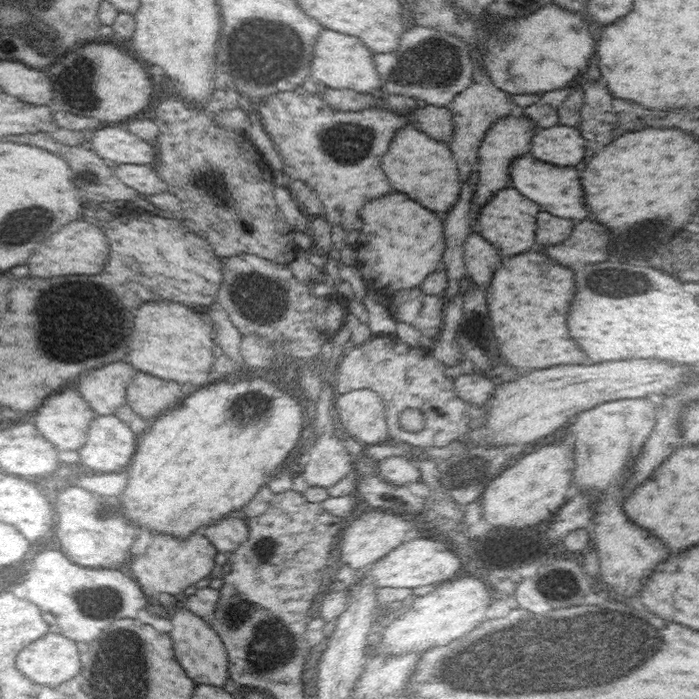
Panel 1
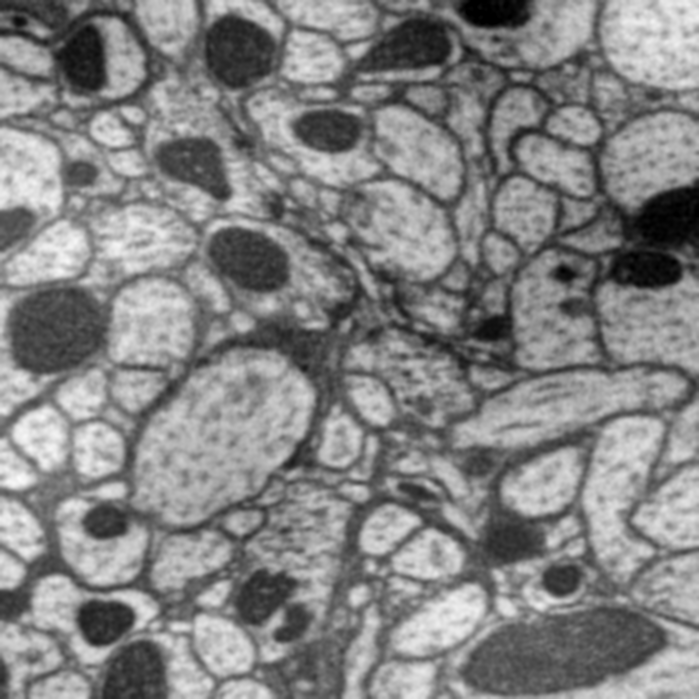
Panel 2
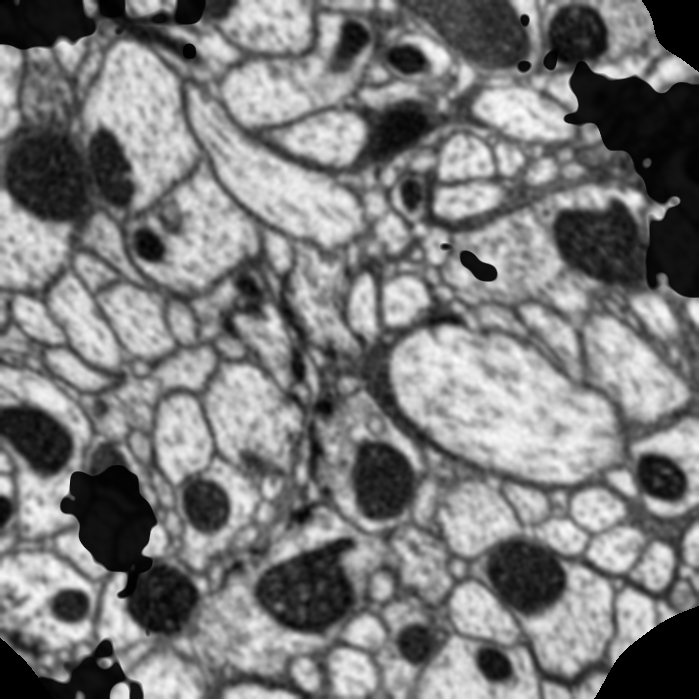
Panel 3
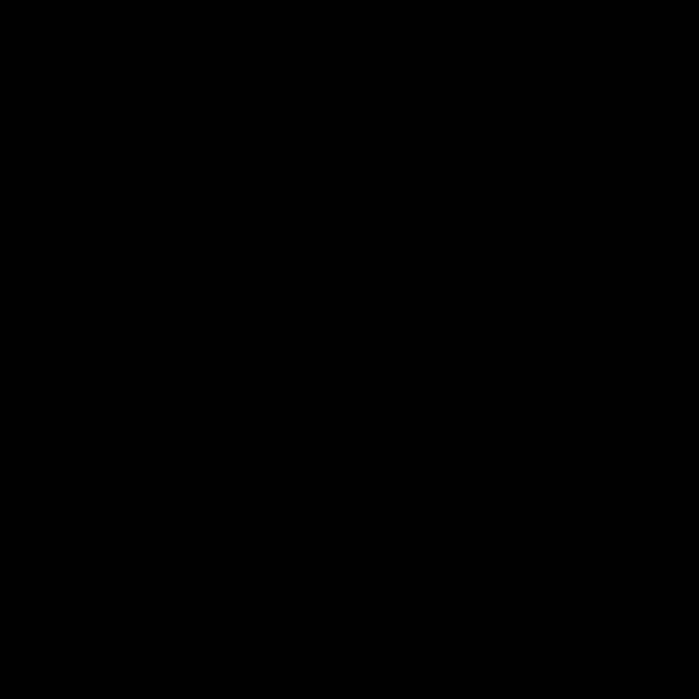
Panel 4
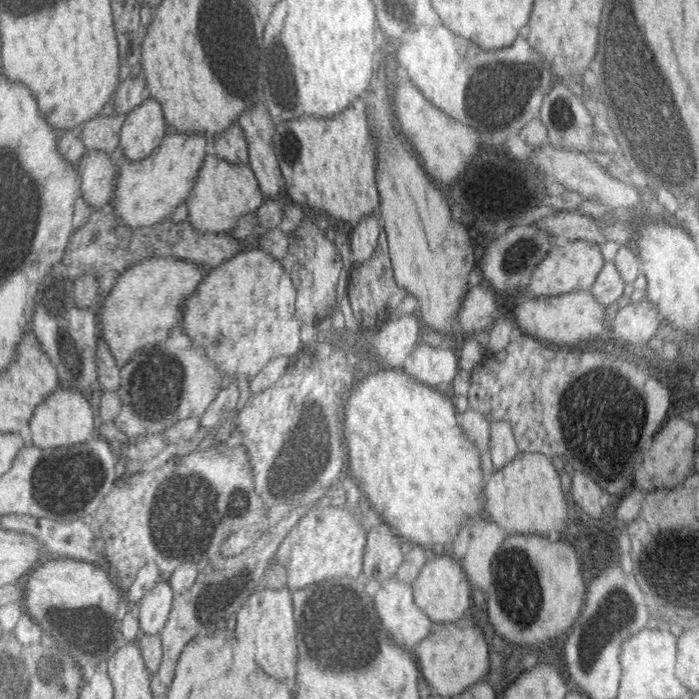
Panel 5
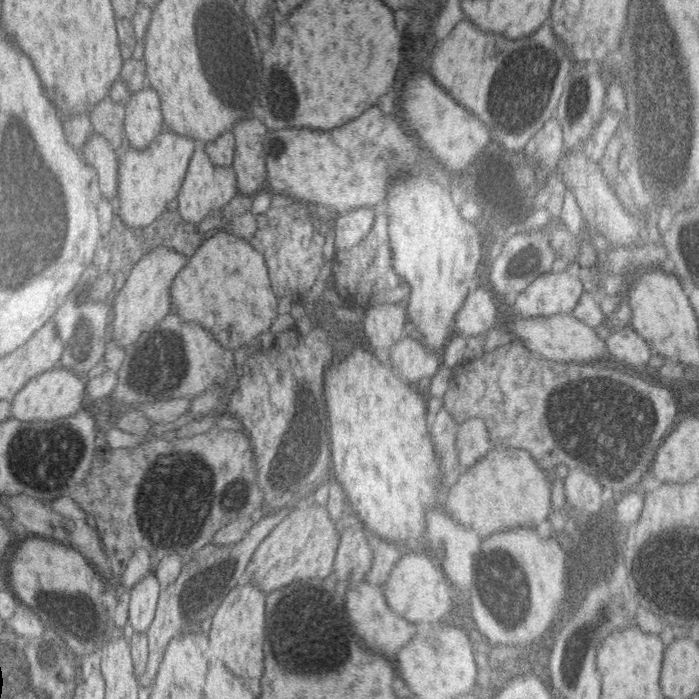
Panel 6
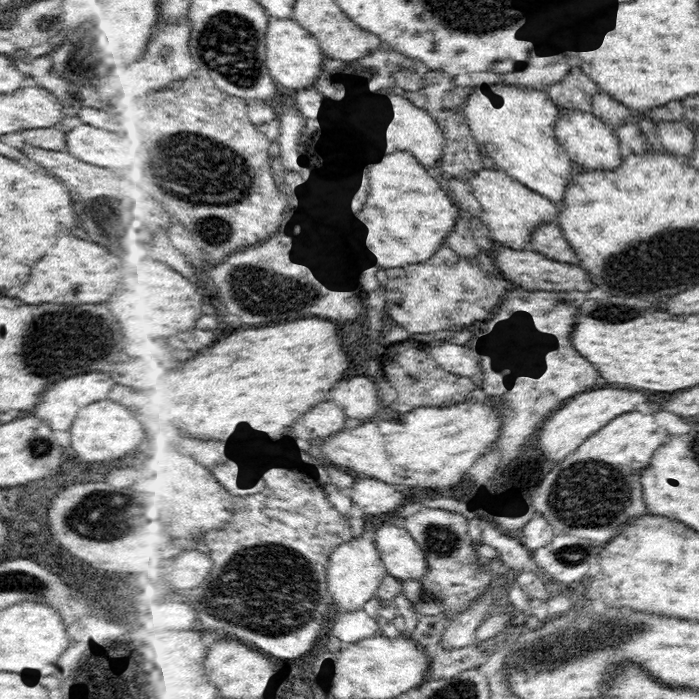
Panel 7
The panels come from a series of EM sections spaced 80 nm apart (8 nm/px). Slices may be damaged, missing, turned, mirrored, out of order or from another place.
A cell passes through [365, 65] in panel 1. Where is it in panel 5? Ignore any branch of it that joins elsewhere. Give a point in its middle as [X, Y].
[66, 419]

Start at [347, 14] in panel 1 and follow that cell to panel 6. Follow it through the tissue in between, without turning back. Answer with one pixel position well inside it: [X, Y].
[3, 377]

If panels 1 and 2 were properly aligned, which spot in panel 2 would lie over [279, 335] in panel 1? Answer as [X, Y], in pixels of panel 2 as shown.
[277, 293]

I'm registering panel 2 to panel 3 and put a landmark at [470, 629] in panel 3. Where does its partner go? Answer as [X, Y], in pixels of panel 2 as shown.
[50, 232]

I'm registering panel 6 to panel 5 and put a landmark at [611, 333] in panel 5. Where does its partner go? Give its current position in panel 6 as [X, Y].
[600, 352]

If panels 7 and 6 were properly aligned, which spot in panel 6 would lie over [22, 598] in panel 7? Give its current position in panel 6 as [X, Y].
[587, 666]

